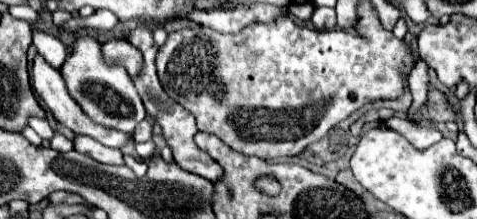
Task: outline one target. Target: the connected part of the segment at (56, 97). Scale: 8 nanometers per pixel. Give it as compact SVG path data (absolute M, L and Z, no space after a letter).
M41 55L35 57L35 65L33 65L32 68L31 79L32 86L35 87L37 95L45 101L45 105L49 107L49 111L53 113L53 117L55 117L57 121L61 121L63 125L67 125L75 135L93 137L95 141L99 141L99 143L103 143L103 145L107 145L107 147L113 147L113 149L121 149L121 147L131 139L129 133L121 133L121 131L117 131L117 129L107 129L107 127L103 127L103 125L99 125L99 123L93 123L93 121L81 111L81 107L71 99L71 95L69 95L69 91L67 91L67 87L65 87L65 81L63 81L63 77L61 77L61 73L59 73L57 69L53 69Z

